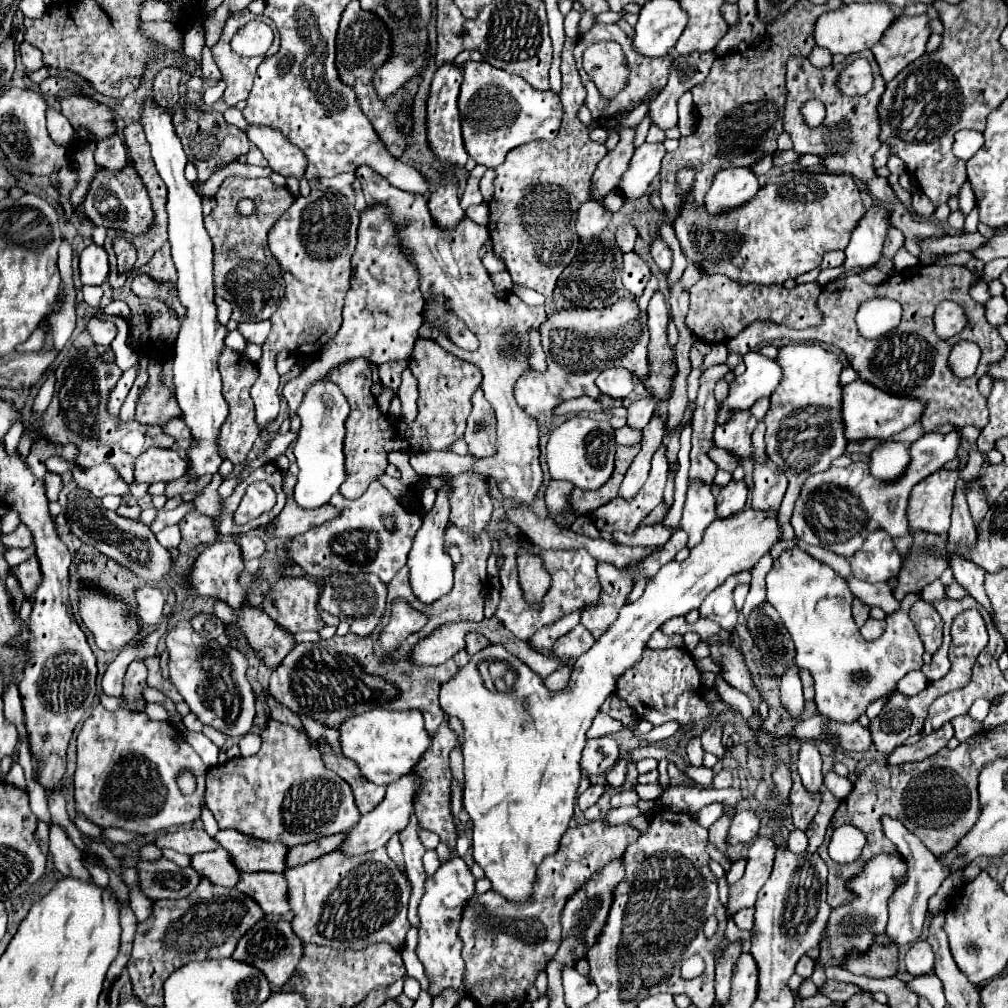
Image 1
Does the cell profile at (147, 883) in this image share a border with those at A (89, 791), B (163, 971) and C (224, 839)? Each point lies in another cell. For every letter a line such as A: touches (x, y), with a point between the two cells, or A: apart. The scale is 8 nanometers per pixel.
A: apart
B: touches (180, 898)
C: apart

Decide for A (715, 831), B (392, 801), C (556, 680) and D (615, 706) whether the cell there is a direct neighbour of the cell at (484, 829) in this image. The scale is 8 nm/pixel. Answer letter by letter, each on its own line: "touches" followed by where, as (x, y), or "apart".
A: apart
B: apart
C: touches (559, 688)
D: touches (604, 702)

